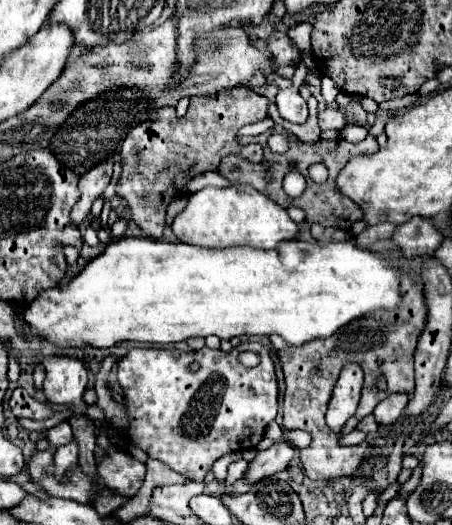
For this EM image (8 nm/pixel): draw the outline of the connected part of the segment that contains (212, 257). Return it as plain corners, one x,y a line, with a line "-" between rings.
120,238
92,258
78,276
64,288
40,292
24,310
30,332
60,348
110,348
120,342
172,344
192,336
218,336
230,340
244,334
280,334
292,346
314,338
328,338
350,320
378,310
400,306
400,270
386,264
380,254
360,250
352,242
332,242
326,246
298,240
280,242
272,250
250,246
210,250
182,242
152,238

